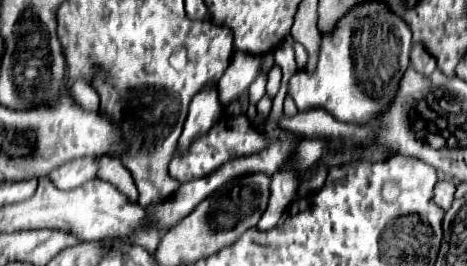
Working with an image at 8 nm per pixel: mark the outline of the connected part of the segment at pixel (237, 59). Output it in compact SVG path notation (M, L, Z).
M235 50L229 68L217 82L219 100L223 104L229 104L231 100L239 98L239 94L251 86L255 76L261 73L261 58L262 55L251 56L251 54Z

